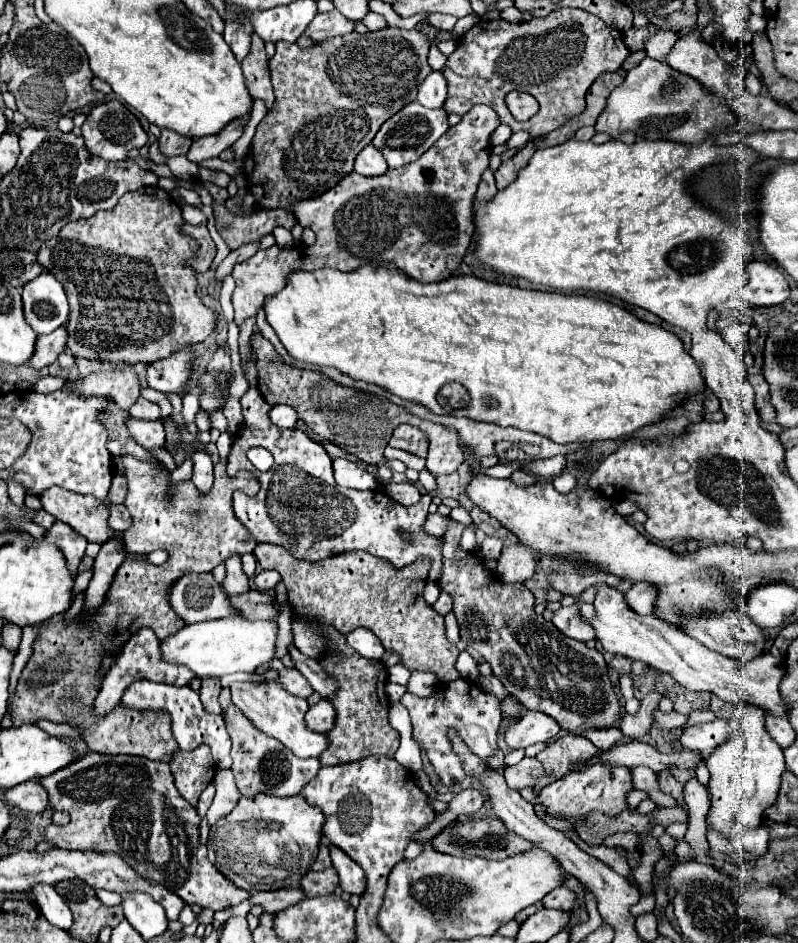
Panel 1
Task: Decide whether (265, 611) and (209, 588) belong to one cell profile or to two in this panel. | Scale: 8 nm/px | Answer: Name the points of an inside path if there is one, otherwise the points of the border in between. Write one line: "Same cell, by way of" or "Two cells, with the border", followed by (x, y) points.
Two cells, with the border (230, 595), (231, 605), (233, 605), (233, 607), (235, 609), (238, 609), (241, 613), (244, 613), (245, 617)

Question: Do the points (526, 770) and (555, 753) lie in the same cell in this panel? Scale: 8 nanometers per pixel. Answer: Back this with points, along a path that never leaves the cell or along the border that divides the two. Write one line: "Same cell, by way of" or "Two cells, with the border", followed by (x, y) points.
Two cells, with the border (535, 789), (535, 787), (537, 787), (537, 785), (539, 784), (539, 779), (544, 775), (543, 763), (541, 763), (536, 757)

